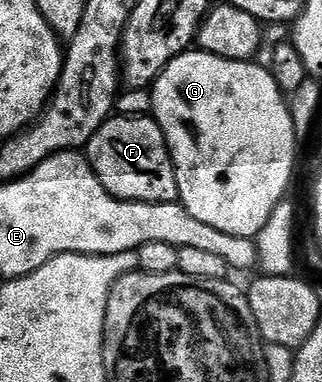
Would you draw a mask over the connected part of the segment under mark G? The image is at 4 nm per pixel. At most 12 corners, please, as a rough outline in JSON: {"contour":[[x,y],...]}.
{"contour":[[199,49],[152,92],[190,214],[255,239],[296,167],[267,66]]}

